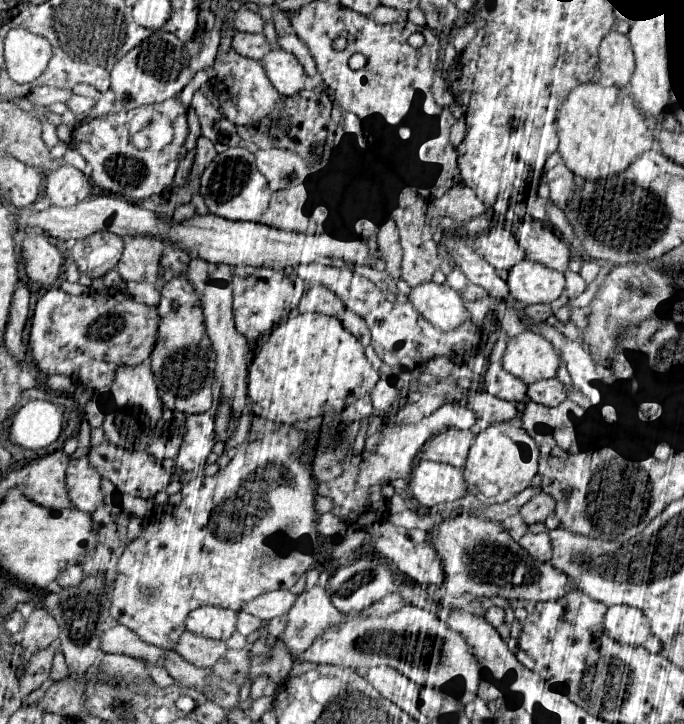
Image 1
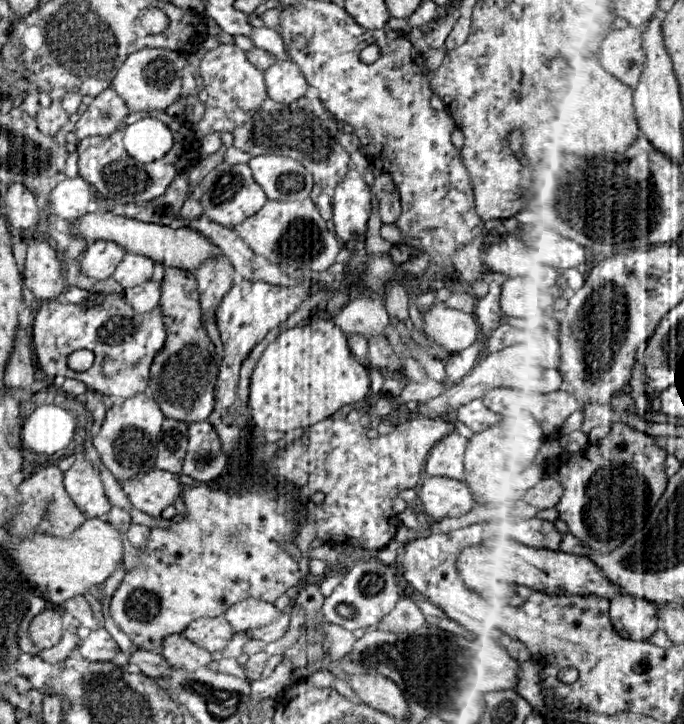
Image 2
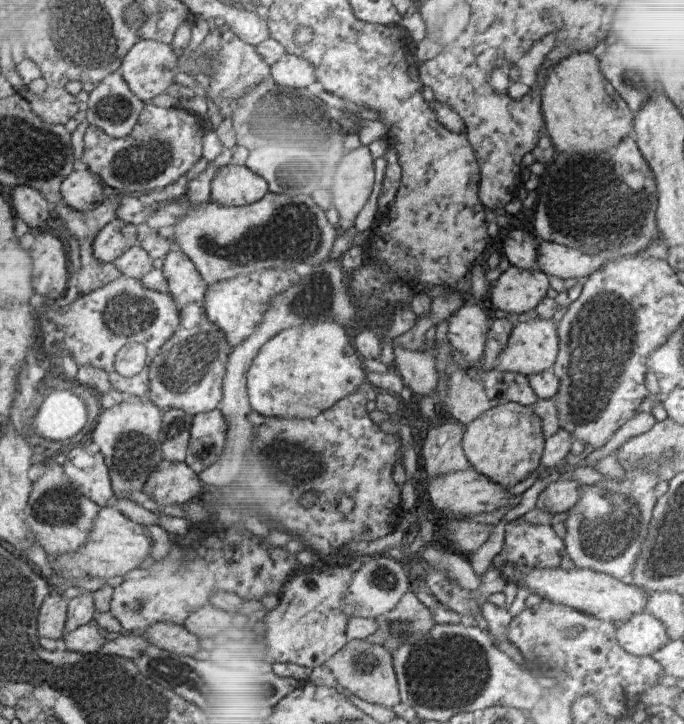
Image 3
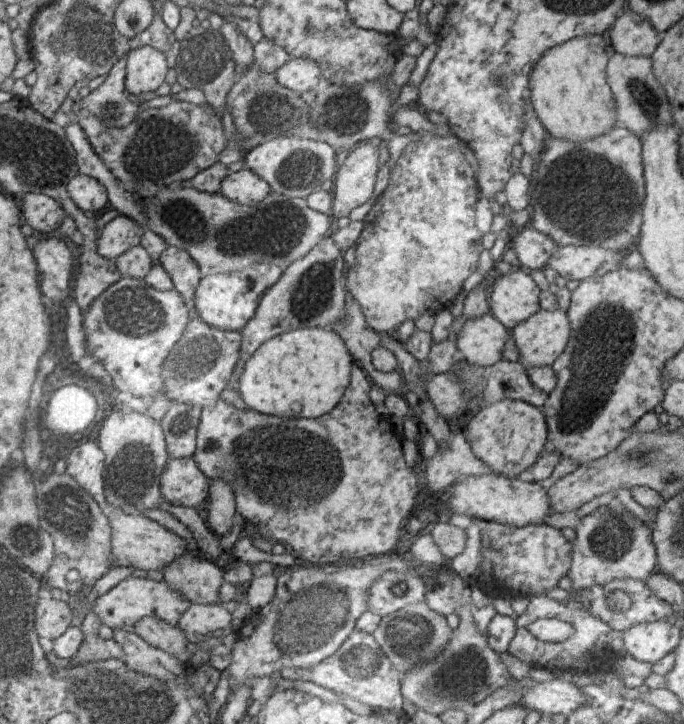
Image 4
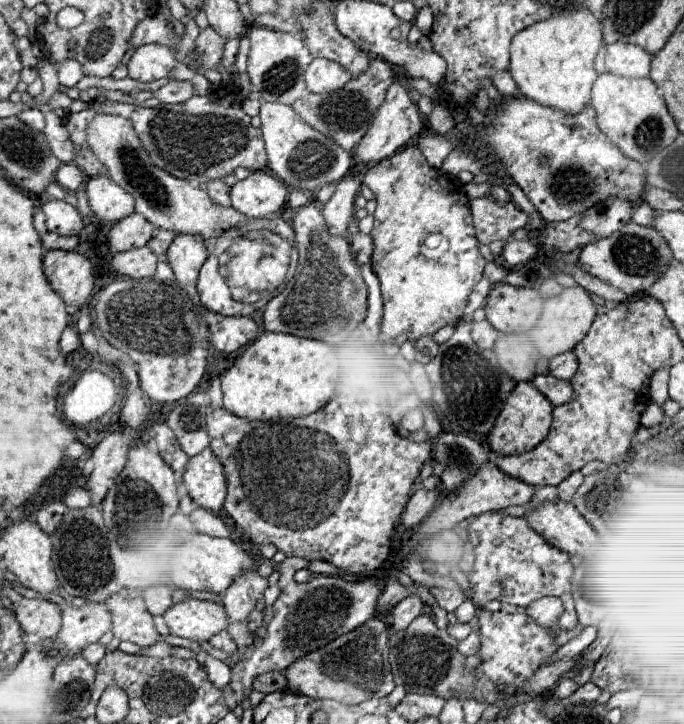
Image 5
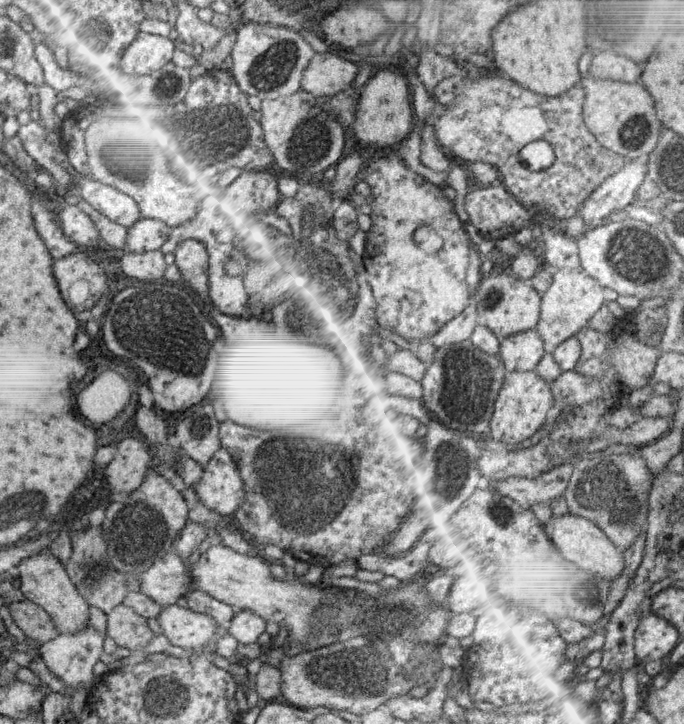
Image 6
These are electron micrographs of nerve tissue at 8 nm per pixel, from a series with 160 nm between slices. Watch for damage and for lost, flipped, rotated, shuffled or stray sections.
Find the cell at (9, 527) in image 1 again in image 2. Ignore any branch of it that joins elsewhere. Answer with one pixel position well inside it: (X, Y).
(61, 569)

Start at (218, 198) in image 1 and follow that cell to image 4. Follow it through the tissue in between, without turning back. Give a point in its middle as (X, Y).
(244, 187)

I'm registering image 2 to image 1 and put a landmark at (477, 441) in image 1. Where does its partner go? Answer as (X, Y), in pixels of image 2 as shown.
(476, 450)

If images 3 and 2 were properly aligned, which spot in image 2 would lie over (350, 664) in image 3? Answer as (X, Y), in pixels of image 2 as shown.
(348, 673)

